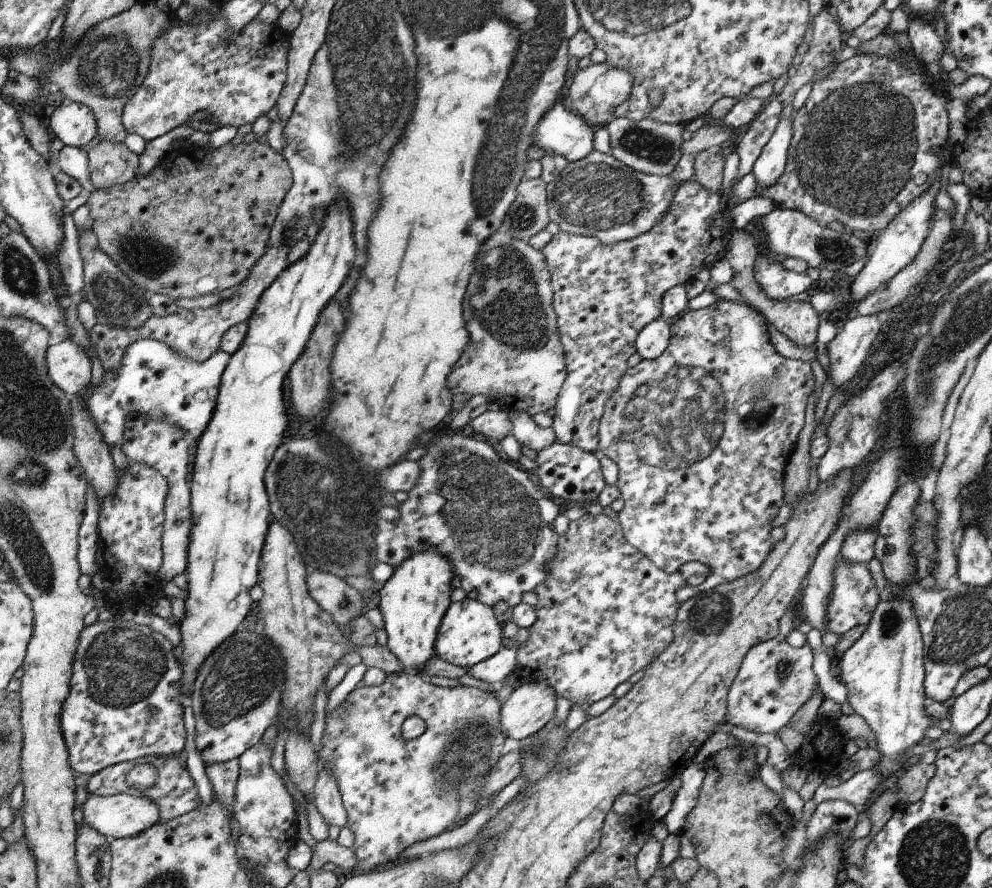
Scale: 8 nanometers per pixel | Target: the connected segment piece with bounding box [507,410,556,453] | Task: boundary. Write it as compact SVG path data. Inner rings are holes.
M510 410L507 413L512 422L512 435L522 446L539 453L556 441L552 427L538 426L533 416L526 411Z

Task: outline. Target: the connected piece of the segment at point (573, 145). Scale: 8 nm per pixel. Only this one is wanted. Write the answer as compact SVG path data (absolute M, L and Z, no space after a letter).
M558 98L538 122L532 134L532 145L540 146L544 152L563 156L568 162L579 161L594 150L595 131L569 109L565 99Z

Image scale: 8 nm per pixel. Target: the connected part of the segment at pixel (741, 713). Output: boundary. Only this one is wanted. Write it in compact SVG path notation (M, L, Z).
M782 634L772 640L761 642L758 646L753 646L746 653L730 687L727 696L726 721L732 726L738 726L750 732L774 733L786 726L788 720L796 714L796 710L820 690L818 678L812 670L812 656L812 649L808 643L800 648L794 648L788 644L786 637Z

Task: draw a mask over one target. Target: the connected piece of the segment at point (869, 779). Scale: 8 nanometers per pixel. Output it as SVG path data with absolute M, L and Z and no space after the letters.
M878 768L856 772L850 780L836 787L826 786L822 783L814 792L813 799L820 804L828 800L840 799L854 806L866 805L870 796L882 784L882 774Z

